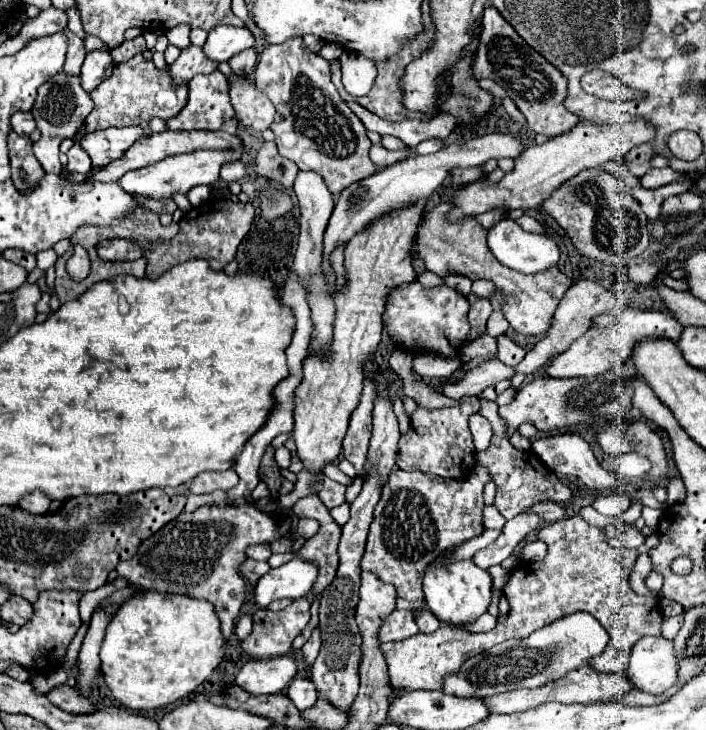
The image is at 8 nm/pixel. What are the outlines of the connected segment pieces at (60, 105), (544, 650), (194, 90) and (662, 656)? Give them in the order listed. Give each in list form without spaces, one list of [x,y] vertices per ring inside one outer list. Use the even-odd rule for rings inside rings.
[[[64,71],[58,73],[58,77],[52,77],[50,81],[46,81],[46,85],[42,85],[42,89],[38,89],[38,101],[34,103],[32,115],[38,123],[38,129],[42,131],[42,137],[38,143],[34,143],[34,155],[46,173],[60,175],[62,163],[58,159],[58,147],[60,147],[62,139],[74,137],[74,133],[84,123],[84,119],[88,117],[90,111],[92,111],[92,99],[80,87],[80,79],[68,77]]]
[[[576,611],[576,613],[570,613],[566,617],[556,619],[552,625],[546,625],[546,627],[534,631],[532,635],[528,635],[524,639],[508,639],[504,643],[494,645],[486,653],[472,657],[470,661],[466,661],[462,665],[458,675],[446,677],[444,693],[456,695],[456,697],[488,697],[488,695],[494,695],[494,693],[514,691],[514,689],[520,689],[520,687],[542,687],[546,683],[552,683],[552,681],[564,677],[566,673],[574,671],[574,669],[590,665],[590,659],[598,657],[606,649],[608,641],[610,641],[610,633],[600,625],[598,619],[594,619],[594,615],[590,615],[586,611]]]
[[[220,71],[194,77],[190,81],[190,99],[188,99],[186,109],[182,109],[182,113],[178,113],[178,117],[168,121],[168,129],[174,129],[174,131],[180,131],[180,129],[210,129],[210,131],[236,133],[238,121],[234,117],[234,109],[230,105],[230,97],[228,97],[228,77]]]
[[[642,637],[642,641],[638,641],[630,653],[630,665],[626,669],[626,675],[634,689],[640,689],[644,693],[660,695],[668,691],[676,683],[676,657],[672,641],[664,637]]]

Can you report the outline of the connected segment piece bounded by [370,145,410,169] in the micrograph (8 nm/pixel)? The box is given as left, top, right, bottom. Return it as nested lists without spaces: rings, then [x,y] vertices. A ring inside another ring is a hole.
[[[372,145],[372,149],[370,149],[370,159],[380,169],[382,167],[388,167],[388,165],[394,165],[394,163],[398,163],[398,159],[406,159],[408,155],[410,155],[410,149],[404,149],[404,151],[388,151],[382,145]]]

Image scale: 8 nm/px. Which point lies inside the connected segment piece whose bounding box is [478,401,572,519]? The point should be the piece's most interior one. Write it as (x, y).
(521, 480)

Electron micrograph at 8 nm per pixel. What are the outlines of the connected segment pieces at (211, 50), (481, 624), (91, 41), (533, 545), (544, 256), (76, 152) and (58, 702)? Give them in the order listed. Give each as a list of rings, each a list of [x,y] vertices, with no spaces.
[[[218,25],[208,33],[204,43],[204,55],[216,63],[230,61],[236,53],[250,49],[254,45],[254,35],[246,27],[226,27]]]
[[[486,611],[478,621],[474,621],[474,625],[468,625],[466,629],[468,631],[490,631],[494,629],[494,625],[496,625],[496,617]]]
[[[86,35],[84,37],[84,47],[86,47],[86,51],[90,53],[90,51],[96,51],[96,49],[104,49],[104,51],[112,51],[112,47],[108,47],[104,41],[100,41],[98,37],[94,37],[94,35]]]
[[[540,540],[530,542],[522,550],[522,559],[524,561],[538,561],[546,557],[546,545]]]
[[[508,217],[502,219],[502,221],[498,221],[498,223],[494,223],[488,229],[488,247],[490,247],[490,251],[494,253],[494,257],[500,263],[504,263],[510,269],[516,269],[520,273],[538,273],[538,271],[544,271],[548,267],[554,267],[558,263],[558,257],[560,257],[560,251],[558,251],[554,239],[550,239],[546,235],[528,233],[516,221],[512,221]]]
[[[74,143],[72,149],[68,151],[68,165],[66,165],[66,169],[72,171],[72,173],[88,173],[92,169],[88,153],[82,151],[82,147],[78,143]]]
[[[62,683],[54,689],[50,689],[46,693],[46,697],[60,709],[70,711],[70,713],[90,713],[94,711],[94,703],[92,701],[82,701],[82,697],[78,697],[78,691],[74,687],[70,687],[68,683]]]

